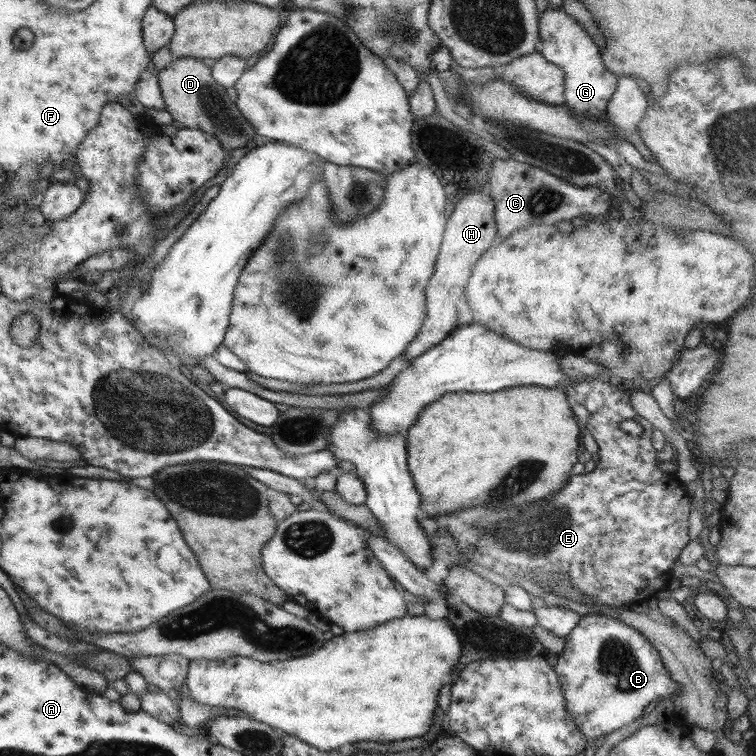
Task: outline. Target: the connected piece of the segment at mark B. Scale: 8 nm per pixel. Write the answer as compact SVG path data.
M600 613L581 616L575 628L565 636L563 651L556 657L552 669L558 678L565 708L586 742L631 724L643 715L643 708L649 702L667 695L673 697L676 691L676 682L670 679L651 643L634 628Z

